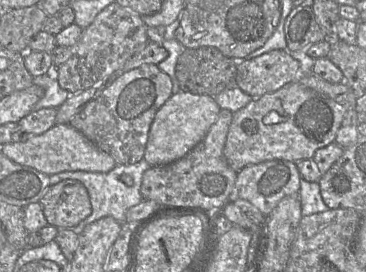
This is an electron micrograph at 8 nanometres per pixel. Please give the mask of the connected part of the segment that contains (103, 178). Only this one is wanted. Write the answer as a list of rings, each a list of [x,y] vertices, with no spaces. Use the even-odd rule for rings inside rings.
[[[144,159],[138,163],[132,165],[117,164],[109,172],[86,172],[86,171],[65,171],[49,176],[49,185],[57,184],[63,180],[71,179],[81,182],[87,189],[92,212],[91,214],[81,221],[76,227],[70,228],[76,231],[78,234],[84,229],[84,227],[102,217],[111,216],[119,224],[123,226],[130,226],[126,223],[126,212],[133,206],[139,204],[143,198],[140,192],[143,174],[151,167]],[[128,174],[133,178],[133,185],[128,186],[121,180],[121,175]]]

